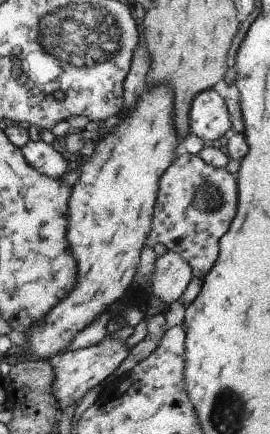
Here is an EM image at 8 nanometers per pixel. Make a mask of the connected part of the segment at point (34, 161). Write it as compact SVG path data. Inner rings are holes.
M35 135L20 148L20 152L30 168L51 179L60 178L72 166L72 161L63 159L62 154Z

